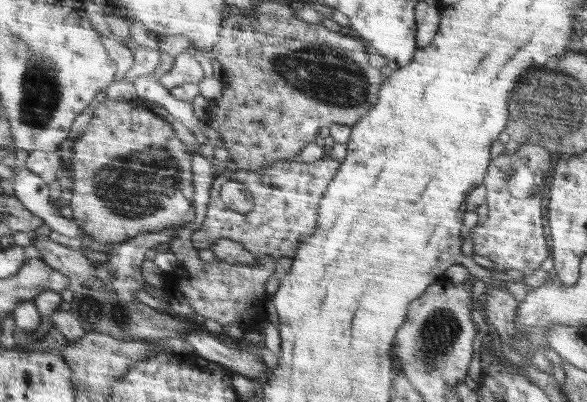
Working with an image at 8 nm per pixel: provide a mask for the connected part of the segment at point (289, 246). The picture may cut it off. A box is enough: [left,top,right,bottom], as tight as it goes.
[191,155,340,259]

